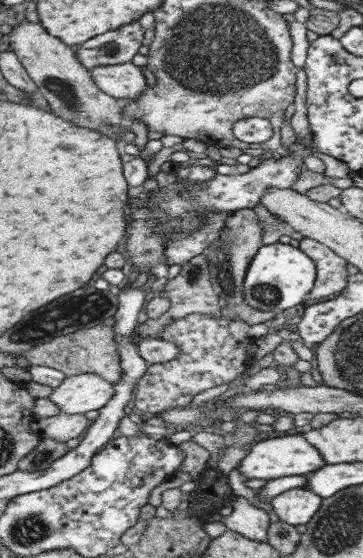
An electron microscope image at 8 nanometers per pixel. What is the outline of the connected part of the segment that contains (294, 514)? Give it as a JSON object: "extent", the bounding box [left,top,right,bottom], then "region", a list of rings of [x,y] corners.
{"extent":[271,488,324,525],"region":[[[293,488],[274,497],[271,501],[273,510],[279,519],[291,525],[305,525],[315,517],[324,500],[317,492],[309,488]]]}

